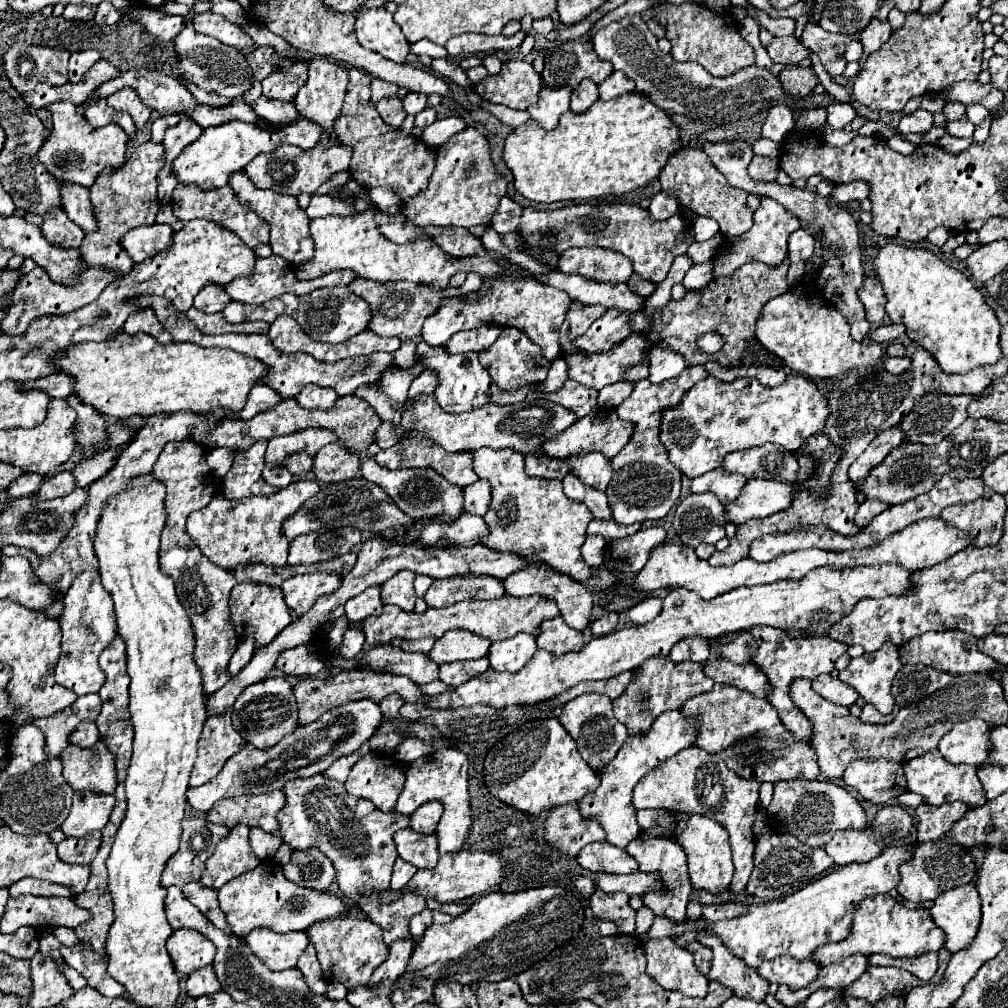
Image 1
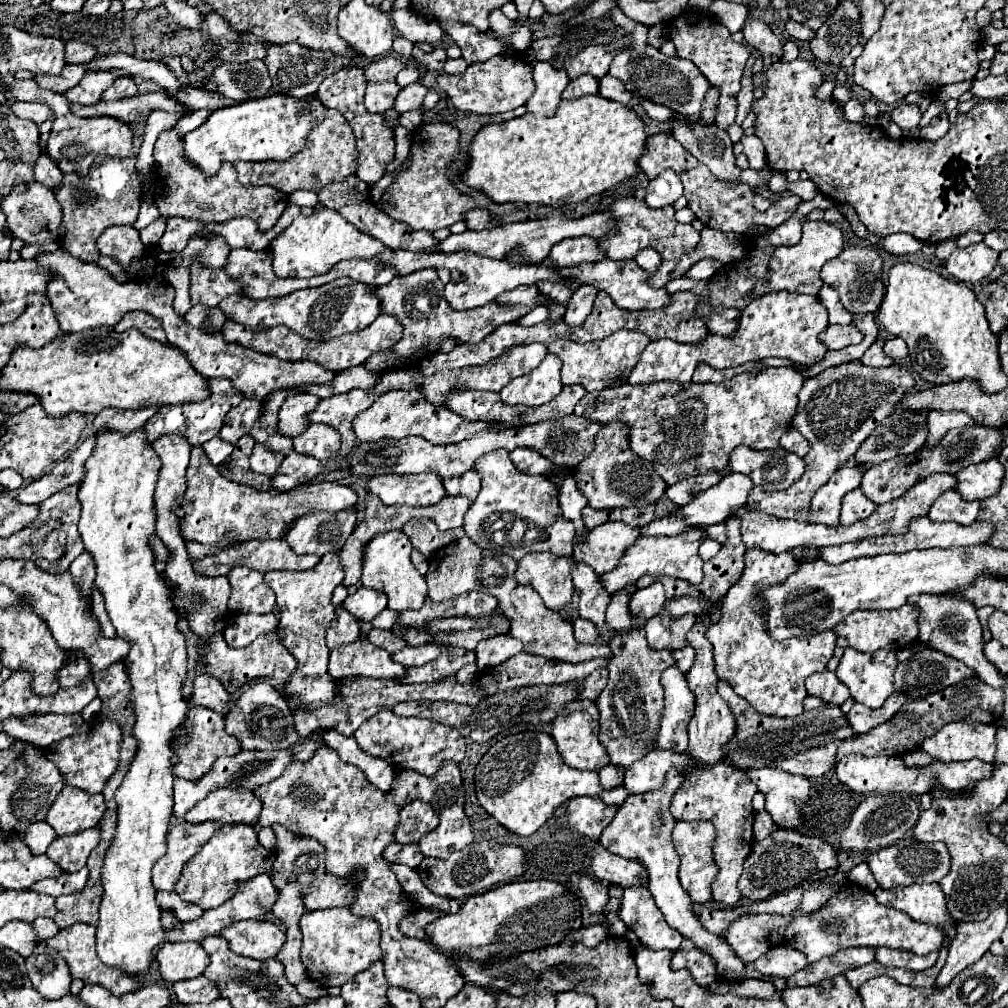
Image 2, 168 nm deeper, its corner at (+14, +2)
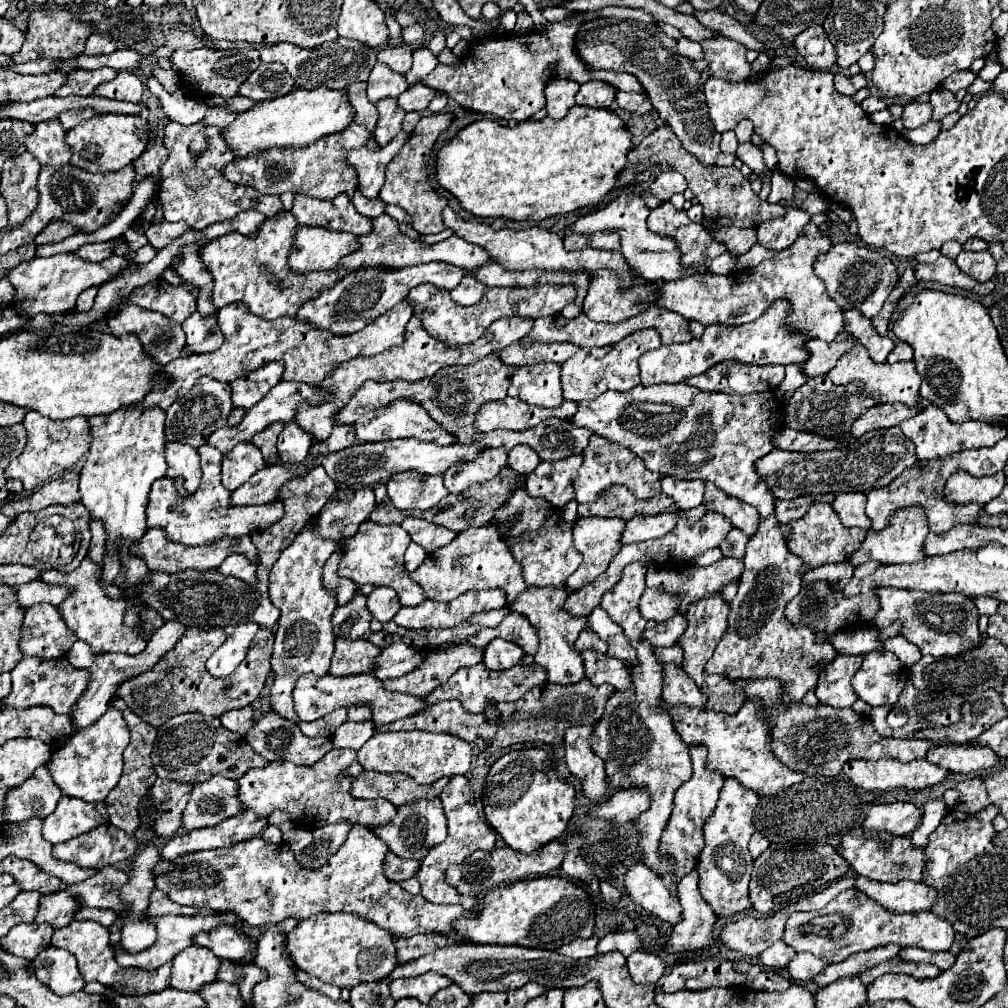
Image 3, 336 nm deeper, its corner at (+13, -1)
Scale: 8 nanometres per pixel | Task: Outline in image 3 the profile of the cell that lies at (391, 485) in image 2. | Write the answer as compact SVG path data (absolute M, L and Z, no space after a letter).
M414 471L398 473L392 477L398 483L386 483L388 495L398 509L430 509L448 495L442 475L420 475Z

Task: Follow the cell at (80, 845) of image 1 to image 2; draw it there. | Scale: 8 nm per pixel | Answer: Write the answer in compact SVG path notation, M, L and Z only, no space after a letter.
M99 826L87 828L71 836L59 836L47 848L47 856L57 862L63 872L77 872L85 866L91 850L99 844Z

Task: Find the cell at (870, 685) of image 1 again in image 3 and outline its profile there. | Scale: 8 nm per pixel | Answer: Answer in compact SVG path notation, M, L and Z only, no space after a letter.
M870 651L852 677L858 699L872 707L892 707L908 681L908 667L890 651Z

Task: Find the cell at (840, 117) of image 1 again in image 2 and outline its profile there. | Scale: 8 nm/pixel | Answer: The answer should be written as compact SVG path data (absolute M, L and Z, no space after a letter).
M849 100L847 104L845 104L845 118L849 120L849 122L859 123L865 118L865 114L863 114L863 102L861 100Z

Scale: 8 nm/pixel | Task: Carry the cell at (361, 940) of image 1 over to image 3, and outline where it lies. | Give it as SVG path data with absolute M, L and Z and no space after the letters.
M316 913L310 919L300 921L294 927L294 931L288 935L288 949L290 949L290 955L292 955L298 969L306 971L308 975L314 975L314 977L322 979L324 983L346 987L346 989L352 989L354 985L364 983L364 981L384 979L398 965L392 933L378 927L372 921L360 919L354 913Z

